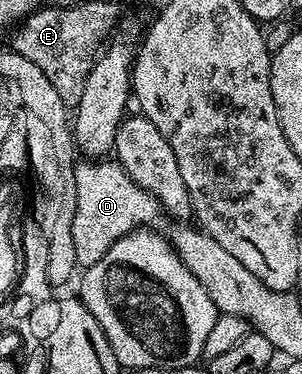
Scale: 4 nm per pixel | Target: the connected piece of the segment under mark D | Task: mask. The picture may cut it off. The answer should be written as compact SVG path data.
M114 160L80 161L75 167L75 199L77 200L77 212L73 216L73 252L77 252L75 264L79 268L97 264L97 260L101 260L101 256L105 256L105 252L109 252L109 248L113 248L113 244L118 238L146 227L148 224L155 224L159 214L161 218L159 201L148 190L138 186L127 175L125 168Z

